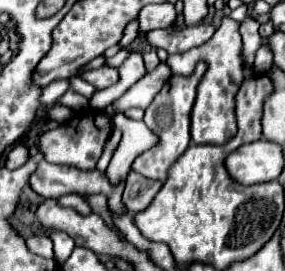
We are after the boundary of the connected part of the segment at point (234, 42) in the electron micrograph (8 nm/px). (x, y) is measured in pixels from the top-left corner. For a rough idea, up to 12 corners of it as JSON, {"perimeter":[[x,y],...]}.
{"perimeter":[[223,18],[195,48],[207,62],[191,112],[195,144],[237,132],[243,80],[239,22]]}

